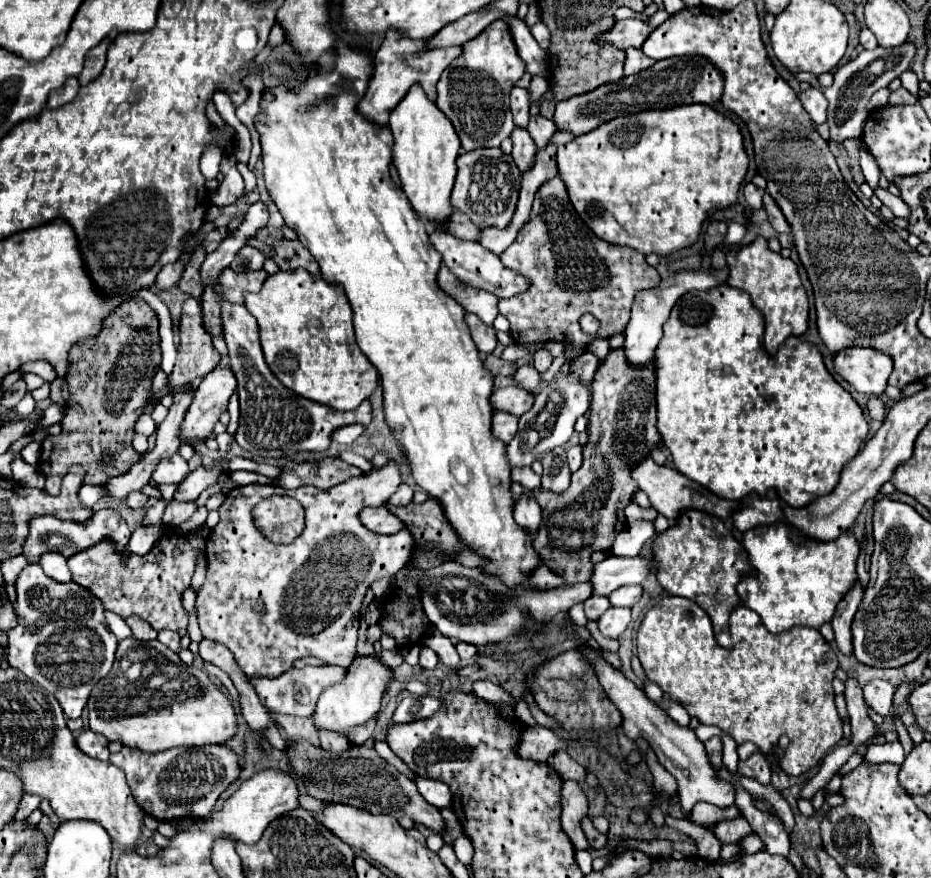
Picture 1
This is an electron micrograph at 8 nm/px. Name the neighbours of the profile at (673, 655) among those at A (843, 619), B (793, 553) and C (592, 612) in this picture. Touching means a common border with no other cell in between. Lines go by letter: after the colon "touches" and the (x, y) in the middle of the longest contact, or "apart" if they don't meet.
A: touches (835, 648)
B: touches (768, 629)
C: apart

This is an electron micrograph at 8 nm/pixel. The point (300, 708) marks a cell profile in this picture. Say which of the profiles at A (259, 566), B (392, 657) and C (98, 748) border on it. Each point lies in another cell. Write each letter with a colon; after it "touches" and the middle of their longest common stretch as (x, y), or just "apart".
A: touches (269, 677)
B: apart
C: apart

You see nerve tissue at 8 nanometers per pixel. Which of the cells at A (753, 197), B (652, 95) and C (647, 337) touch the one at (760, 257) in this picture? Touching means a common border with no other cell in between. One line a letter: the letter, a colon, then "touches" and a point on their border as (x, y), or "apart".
A: apart
B: apart
C: touches (727, 274)

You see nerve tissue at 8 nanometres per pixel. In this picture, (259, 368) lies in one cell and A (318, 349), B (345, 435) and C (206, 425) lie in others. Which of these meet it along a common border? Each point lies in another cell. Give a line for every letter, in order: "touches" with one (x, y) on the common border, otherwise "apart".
A: touches (281, 382)
B: touches (343, 426)
C: touches (232, 374)

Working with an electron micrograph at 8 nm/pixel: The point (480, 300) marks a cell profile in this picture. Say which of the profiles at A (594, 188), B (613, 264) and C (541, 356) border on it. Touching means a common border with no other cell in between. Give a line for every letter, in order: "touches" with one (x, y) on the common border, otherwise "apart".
A: apart
B: touches (497, 306)
C: apart

